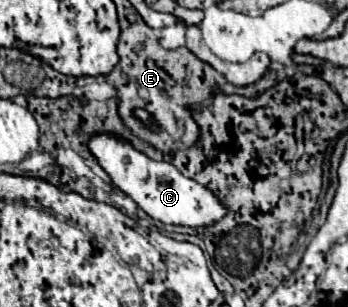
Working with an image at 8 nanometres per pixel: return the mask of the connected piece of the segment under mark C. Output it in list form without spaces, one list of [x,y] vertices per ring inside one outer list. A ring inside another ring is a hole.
[[[114,133],[92,135],[88,141],[88,149],[98,161],[98,165],[110,175],[112,185],[126,193],[128,197],[132,197],[136,205],[156,221],[200,227],[212,225],[226,213],[226,209],[220,205],[214,193],[210,193],[206,187],[184,177],[172,163],[150,159],[142,151],[134,149],[130,141],[116,137]]]

